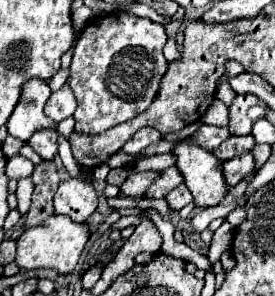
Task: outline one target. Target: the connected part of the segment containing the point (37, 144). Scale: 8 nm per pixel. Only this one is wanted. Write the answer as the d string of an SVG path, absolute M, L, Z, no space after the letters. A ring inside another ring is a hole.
M37 130L27 144L43 158L43 160L53 160L57 154L57 132L55 130Z

